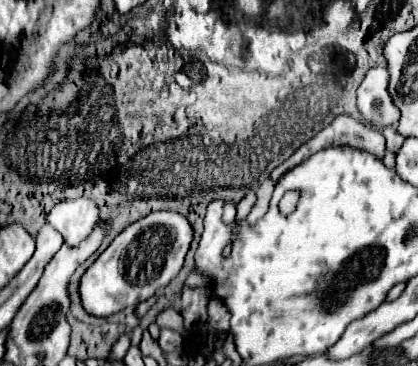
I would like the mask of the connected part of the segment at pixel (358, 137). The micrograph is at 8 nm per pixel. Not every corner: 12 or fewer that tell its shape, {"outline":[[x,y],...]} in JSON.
{"outline":[[338,115],[270,177],[286,171],[316,151],[348,145],[382,159],[384,135],[350,115]]}

